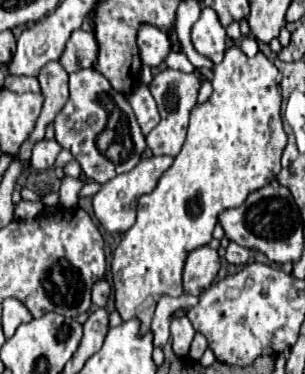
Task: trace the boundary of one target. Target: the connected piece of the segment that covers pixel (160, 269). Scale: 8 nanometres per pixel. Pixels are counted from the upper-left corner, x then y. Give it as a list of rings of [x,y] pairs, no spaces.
[[[230,47],[226,49],[226,55],[224,55],[224,61],[214,65],[212,67],[212,95],[208,97],[206,103],[196,103],[192,107],[192,113],[190,113],[190,125],[188,125],[188,137],[186,137],[186,143],[182,147],[182,151],[176,155],[172,167],[160,177],[158,185],[154,187],[154,191],[142,195],[138,199],[138,217],[136,217],[136,223],[126,231],[126,235],[122,237],[120,245],[116,247],[114,251],[114,259],[112,259],[112,277],[114,277],[114,295],[116,295],[116,309],[120,311],[122,319],[128,321],[132,317],[138,317],[142,321],[142,327],[140,327],[140,333],[144,335],[148,329],[150,329],[150,321],[152,321],[152,315],[154,315],[154,309],[156,309],[156,301],[160,299],[160,295],[178,295],[180,293],[180,287],[182,287],[182,269],[184,269],[184,261],[188,257],[190,251],[202,247],[202,245],[208,245],[212,241],[212,229],[218,221],[218,215],[224,211],[224,209],[230,209],[230,207],[240,207],[246,197],[250,193],[254,193],[256,189],[268,185],[272,179],[276,179],[276,175],[280,173],[280,157],[282,157],[282,151],[286,147],[286,133],[284,133],[284,127],[282,127],[282,119],[280,119],[280,103],[282,103],[282,95],[280,95],[280,71],[274,67],[274,63],[264,55],[264,53],[256,53],[254,57],[246,57],[242,53],[240,47]]]

